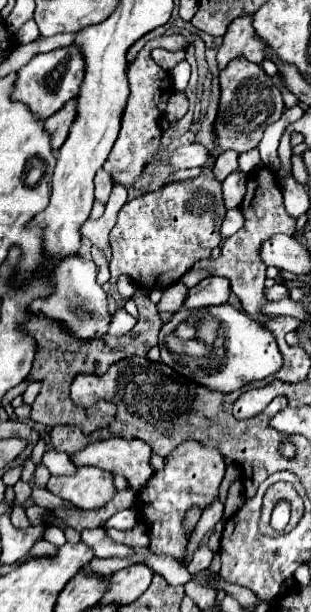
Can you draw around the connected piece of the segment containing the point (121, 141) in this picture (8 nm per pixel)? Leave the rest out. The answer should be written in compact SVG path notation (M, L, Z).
M163 34L163 36L157 36L157 38L149 40L141 48L137 58L133 62L129 62L127 80L129 80L131 94L129 94L127 106L125 106L123 116L121 116L119 136L115 140L115 146L113 146L113 150L107 158L107 162L103 164L103 170L111 174L113 182L117 182L125 188L131 188L131 184L141 178L145 166L153 160L153 156L157 154L157 150L161 146L161 126L159 126L159 122L165 114L167 100L175 92L175 88L171 84L169 72L165 72L161 66L157 66L151 60L151 50L153 48L165 48L169 52L179 52L179 50L187 50L189 46L191 46L191 42L183 34Z

